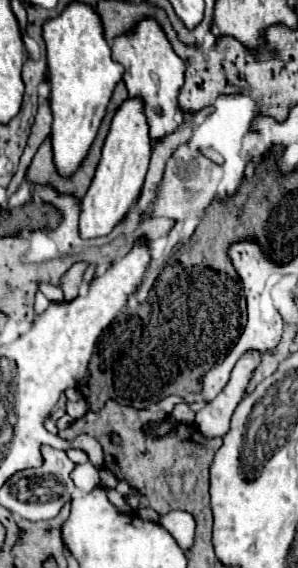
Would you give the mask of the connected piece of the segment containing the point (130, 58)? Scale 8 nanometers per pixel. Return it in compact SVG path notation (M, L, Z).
M153 17L139 19L129 31L117 35L111 43L115 61L123 63L125 73L123 81L129 89L129 95L139 95L145 103L149 135L151 139L163 137L177 129L175 107L177 107L177 91L183 85L183 67L185 63L173 51L163 27Z

